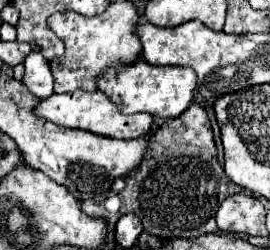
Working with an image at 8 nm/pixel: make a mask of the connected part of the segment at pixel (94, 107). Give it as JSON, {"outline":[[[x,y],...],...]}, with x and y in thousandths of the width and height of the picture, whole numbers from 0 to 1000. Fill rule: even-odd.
{"outline":[[[285,360],[285,368],[256,368],[256,376],[189,376],[181,392],[159,392],[122,432],[122,456],[152,480],[181,480],[181,488],[233,504],[233,512],[293,512],[293,520],[330,520],[344,536],[411,544],[411,552],[463,552],[463,560],[544,536],[559,520],[559,496],[567,496],[567,464],[552,464],[552,456],[463,464],[396,392],[396,376],[315,368],[315,360]]]}

